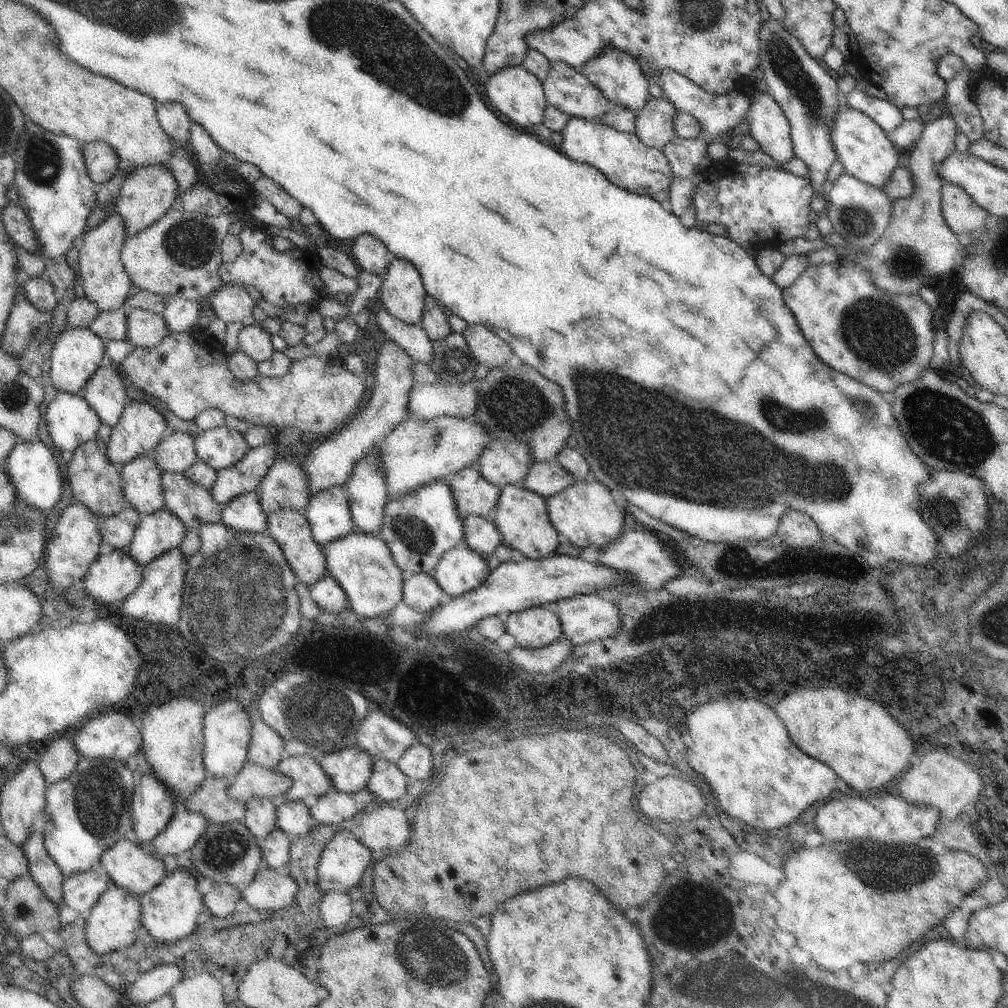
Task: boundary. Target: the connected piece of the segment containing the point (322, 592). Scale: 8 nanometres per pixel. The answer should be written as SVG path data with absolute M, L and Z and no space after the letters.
M326 574L316 584L310 585L309 589L312 600L318 604L322 612L338 614L349 610L348 597L344 589L330 574Z

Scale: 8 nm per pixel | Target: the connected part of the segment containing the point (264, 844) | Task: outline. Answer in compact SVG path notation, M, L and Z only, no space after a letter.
M276 828L266 838L259 840L263 852L263 865L284 871L289 863L292 840L288 833Z

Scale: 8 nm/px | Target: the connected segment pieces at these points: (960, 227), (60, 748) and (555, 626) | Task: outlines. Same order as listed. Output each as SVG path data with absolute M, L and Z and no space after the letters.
M944 182L941 211L946 224L958 237L984 230L989 212L984 210L959 184Z
M70 738L51 740L39 761L47 786L57 780L67 779L74 772L79 759L76 745Z
M532 607L509 613L508 619L505 623L506 632L514 636L516 644L525 649L541 649L561 638L563 628L561 625L561 618L552 612L550 609L544 607Z

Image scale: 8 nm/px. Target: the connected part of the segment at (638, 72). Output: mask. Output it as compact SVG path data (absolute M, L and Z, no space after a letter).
M604 45L603 51L581 66L580 72L602 91L612 105L625 106L638 112L650 98L648 80L634 57L616 47Z

